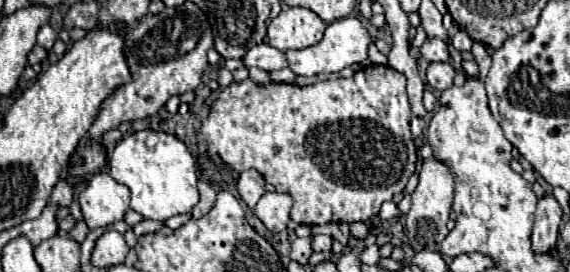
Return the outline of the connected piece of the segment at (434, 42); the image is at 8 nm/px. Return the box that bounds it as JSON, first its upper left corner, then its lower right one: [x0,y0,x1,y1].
[420,38,450,62]

